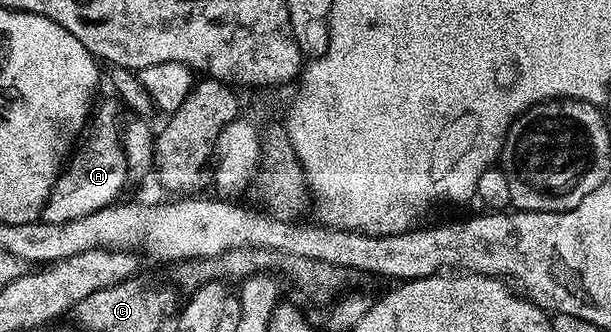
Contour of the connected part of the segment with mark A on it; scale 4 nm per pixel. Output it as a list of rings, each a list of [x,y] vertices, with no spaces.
[[[104,105],[99,109],[100,106],[95,110],[86,132],[79,138],[78,148],[71,154],[66,168],[54,183],[44,208],[43,220],[70,223],[74,219],[82,219],[82,215],[90,215],[121,200],[120,192],[129,184],[121,141],[122,121],[116,118],[114,106]]]

